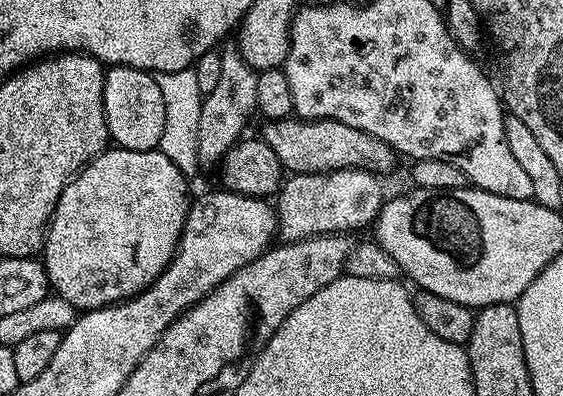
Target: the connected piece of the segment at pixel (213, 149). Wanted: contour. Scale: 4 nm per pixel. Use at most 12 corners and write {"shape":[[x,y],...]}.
{"shape":[[220,50],[203,97],[199,163],[220,166],[257,113],[258,70]]}

